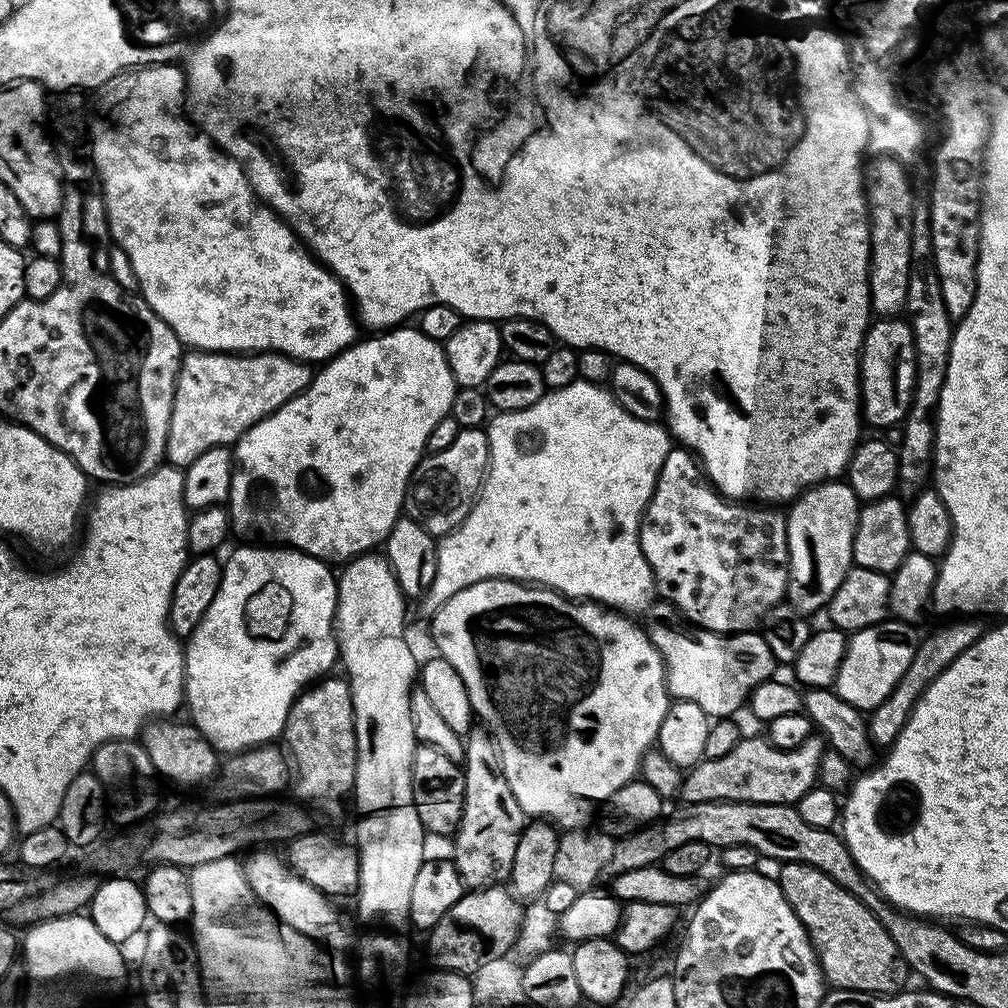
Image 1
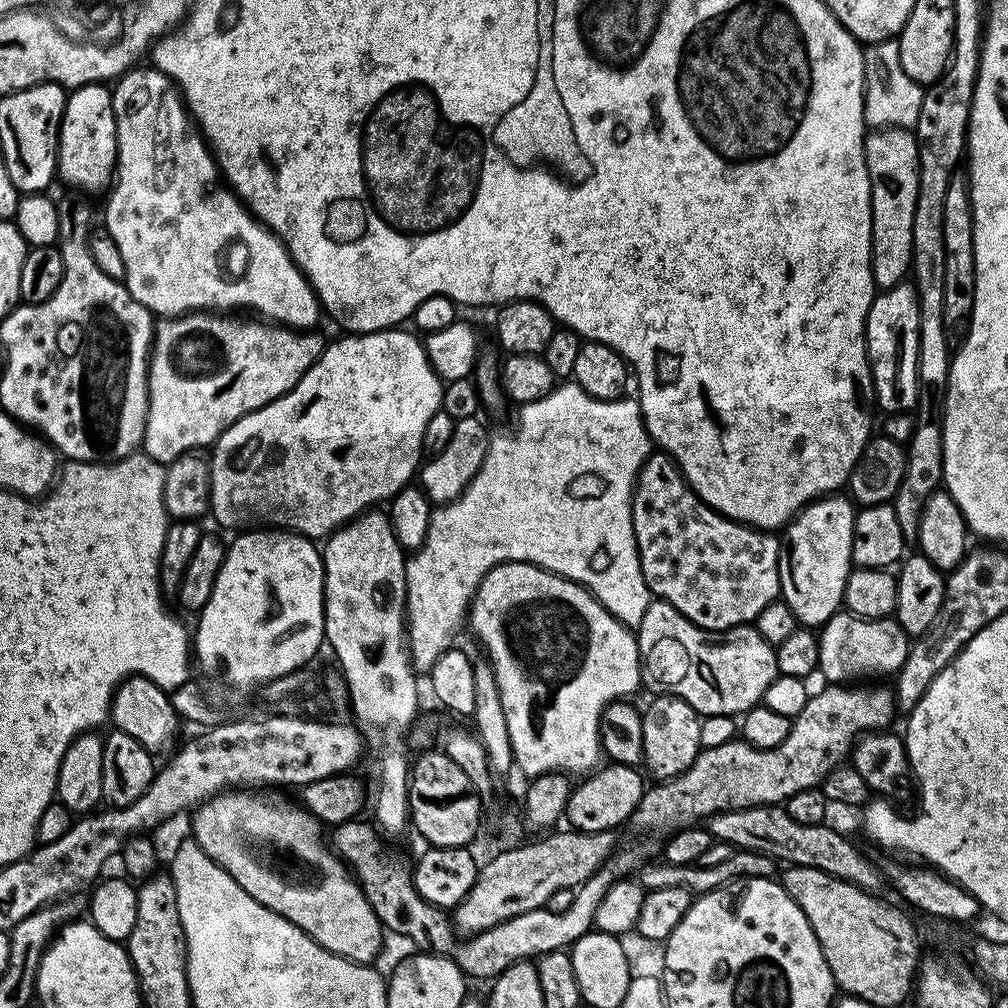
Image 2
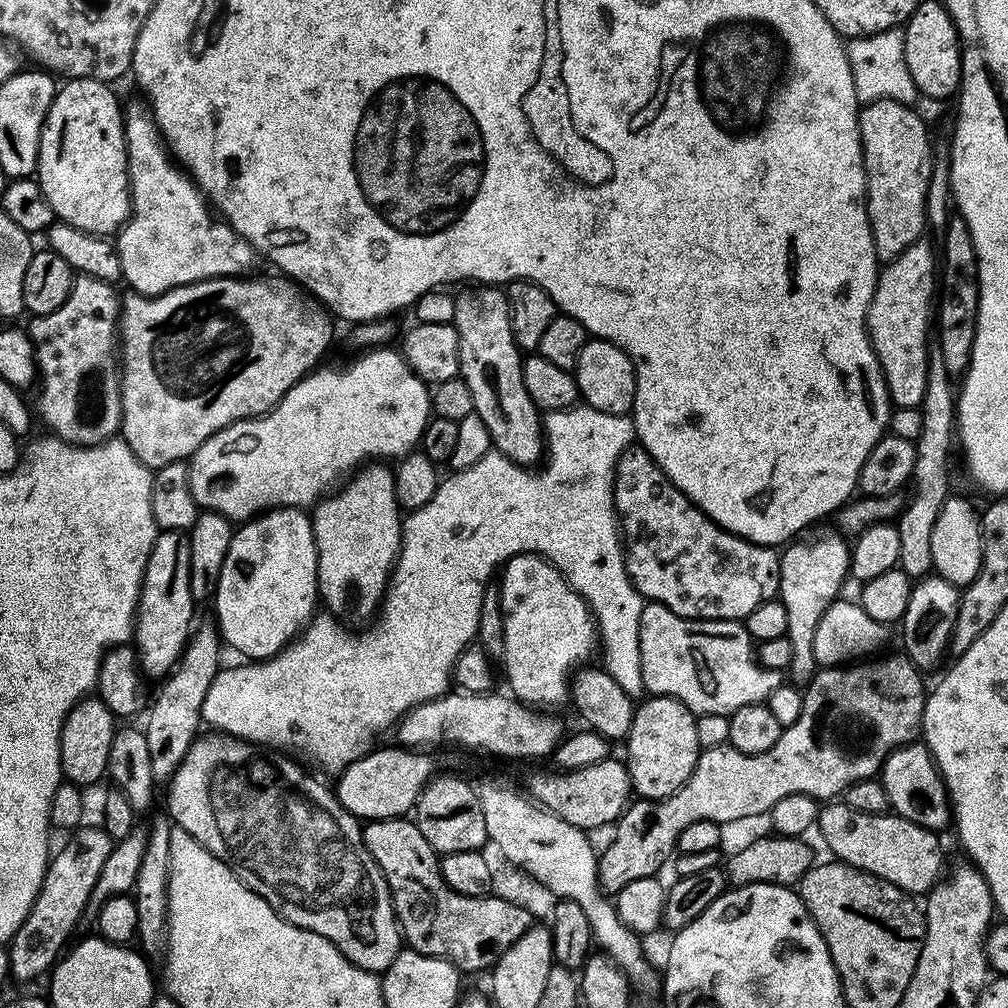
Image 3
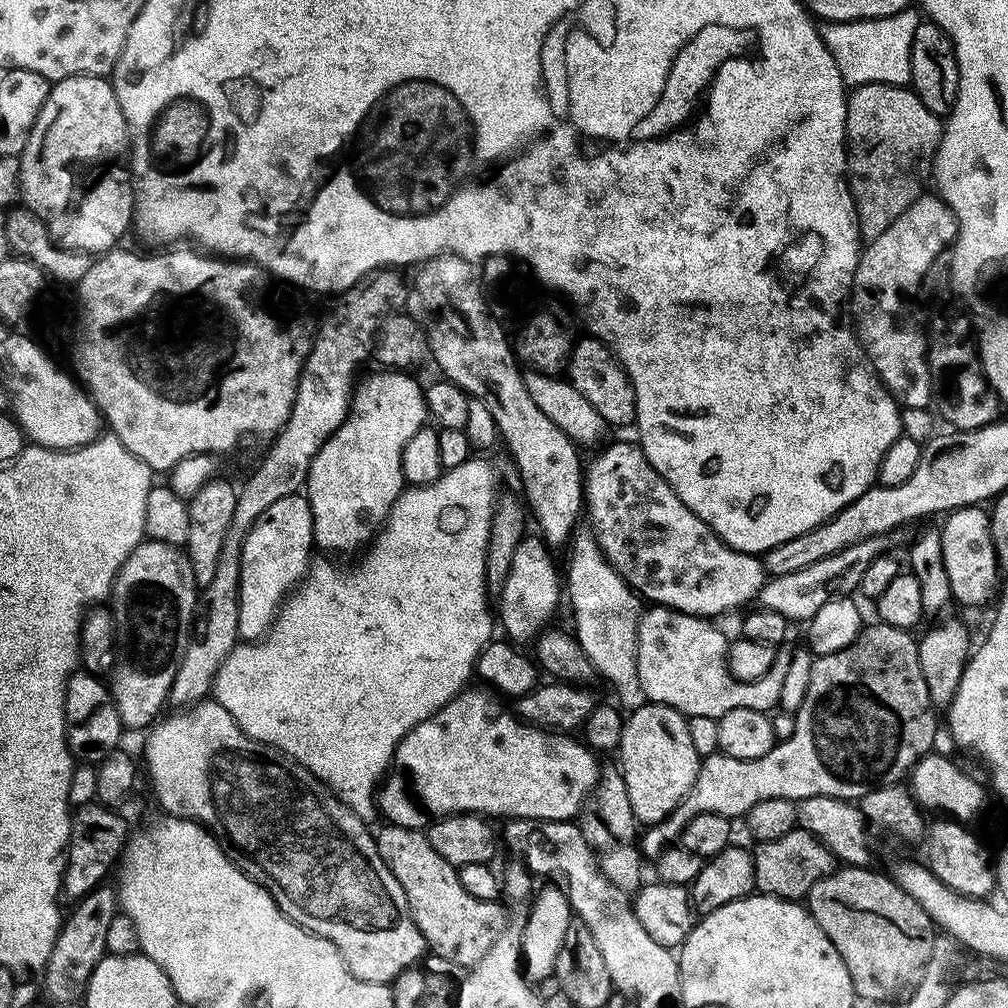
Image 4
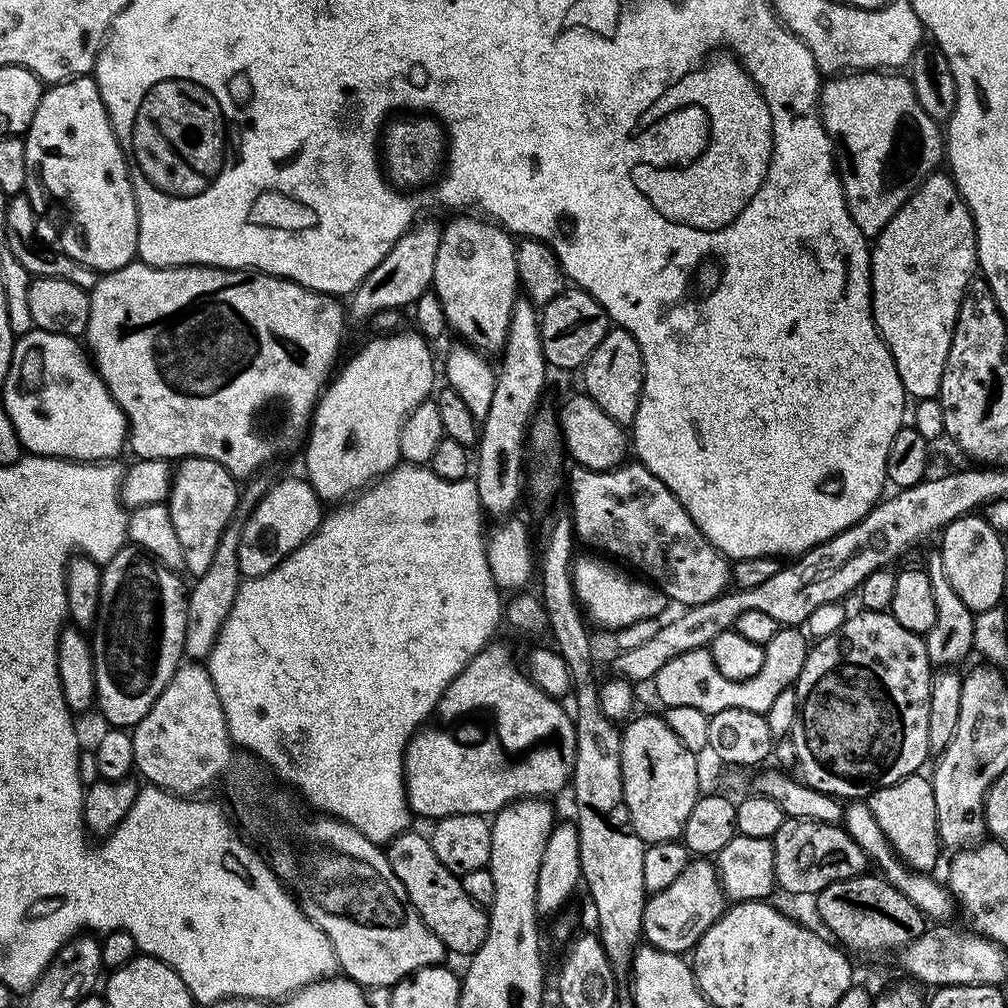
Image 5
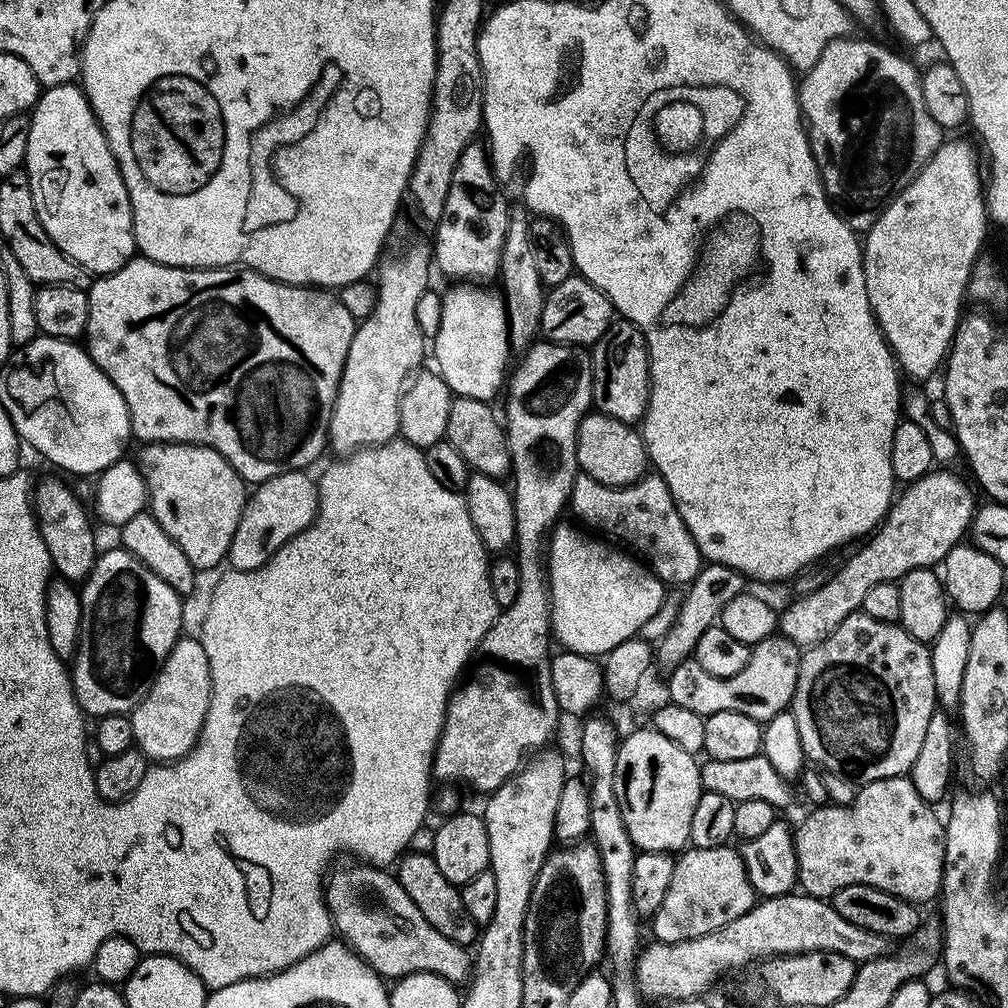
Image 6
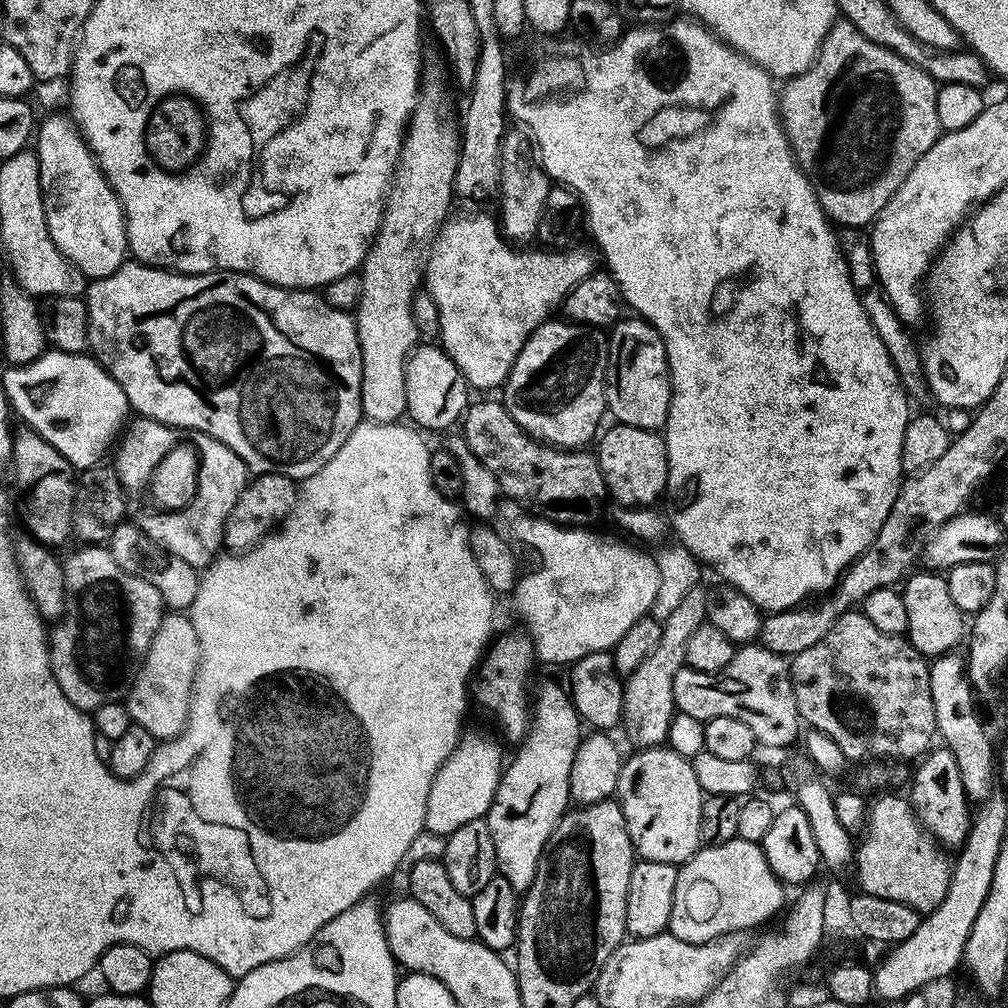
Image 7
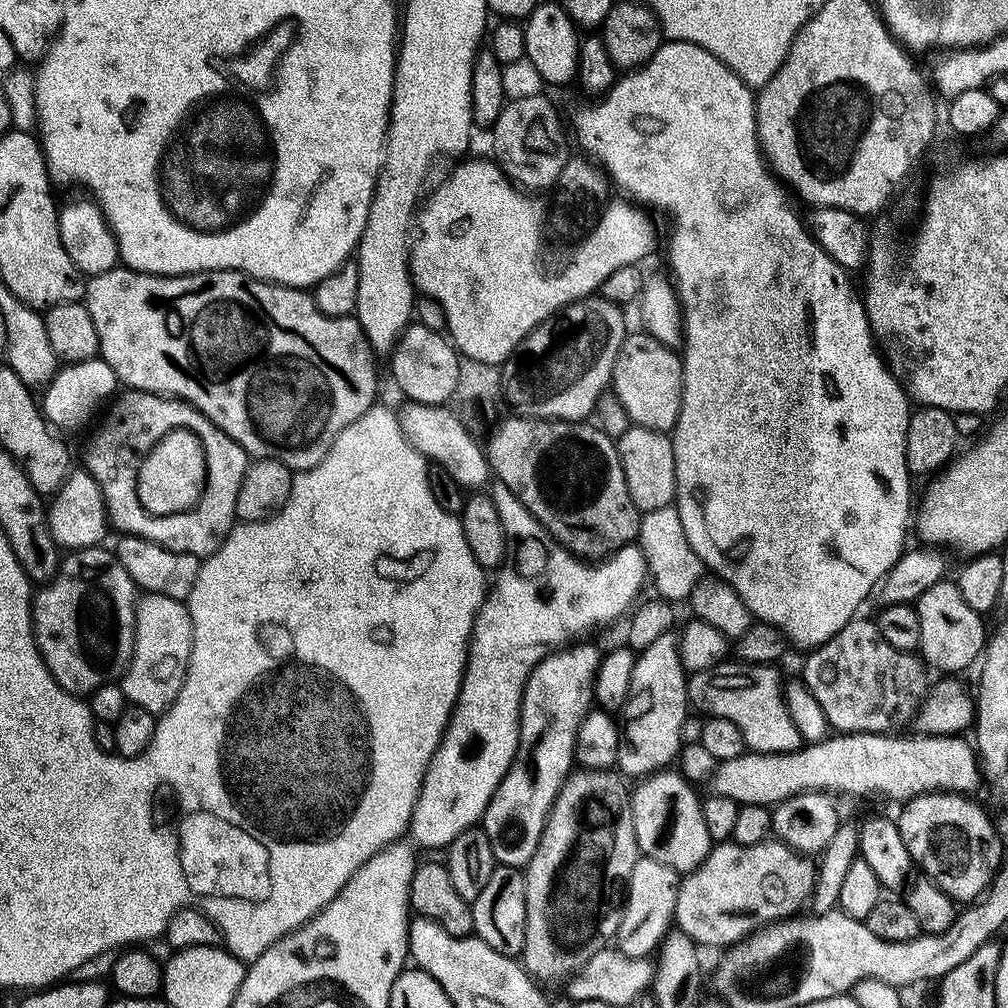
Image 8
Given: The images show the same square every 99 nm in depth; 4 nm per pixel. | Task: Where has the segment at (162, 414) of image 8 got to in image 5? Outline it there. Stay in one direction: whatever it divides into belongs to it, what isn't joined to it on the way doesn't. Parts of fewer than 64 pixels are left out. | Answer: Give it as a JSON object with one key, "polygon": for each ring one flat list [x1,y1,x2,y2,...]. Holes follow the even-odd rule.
{"polygon":[[189,456,175,465,166,503,174,522,174,531,178,533,178,542,182,542,184,568,189,572,189,577,206,574,222,534,237,515,236,504,240,500,240,493,237,477,231,476,223,466,210,458]]}

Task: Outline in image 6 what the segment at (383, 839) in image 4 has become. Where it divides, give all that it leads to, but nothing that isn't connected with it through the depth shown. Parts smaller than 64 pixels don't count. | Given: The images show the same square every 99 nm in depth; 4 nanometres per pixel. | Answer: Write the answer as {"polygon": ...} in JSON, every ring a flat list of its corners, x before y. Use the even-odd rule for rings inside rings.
{"polygon":[[412,850,401,855,395,865,394,875,402,886,402,890,406,890,406,894,410,894,410,902,414,902,414,906,418,906,418,910,422,910,422,918,426,918,426,922,430,922,430,926,434,926,434,930,438,930,438,934,450,938,450,942,455,944,472,946,477,943,478,926,474,922,474,918,470,918,470,910,466,910,466,902,462,902,460,888,446,882,442,870,438,870,438,862,434,862,434,858,427,851,415,852]]}

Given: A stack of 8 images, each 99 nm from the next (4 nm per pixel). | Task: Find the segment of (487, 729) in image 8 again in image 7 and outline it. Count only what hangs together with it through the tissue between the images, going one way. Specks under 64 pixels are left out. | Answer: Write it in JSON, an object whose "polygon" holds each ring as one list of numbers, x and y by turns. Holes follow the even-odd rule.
{"polygon":[[544,518,548,520,528,520,524,524,524,529,520,532,518,539,518,555,520,562,520,581,516,583,514,599,516,599,516,612,524,619,523,627,532,638,532,645,536,647,536,655,541,661,548,664,565,664,571,666,576,661,586,658,586,654,595,652,606,652,616,647,616,644,622,638,634,622,638,622,643,616,649,615,652,610,652,603,658,595,659,566,655,559,644,552,639,552,636,548,631,548,628,544,623,544,620,540,611,540,608,536,603,536,600,532,591,532,593,529,588,526,565,526,555,519],[484,732,463,733,462,739,452,753,446,758,444,765,438,770,434,782,430,786,430,794,426,798,426,818,424,827,430,833,437,832,440,838,447,838,458,826,466,826,466,822,474,822,487,817,496,787,500,785,502,760,500,764,500,748]]}

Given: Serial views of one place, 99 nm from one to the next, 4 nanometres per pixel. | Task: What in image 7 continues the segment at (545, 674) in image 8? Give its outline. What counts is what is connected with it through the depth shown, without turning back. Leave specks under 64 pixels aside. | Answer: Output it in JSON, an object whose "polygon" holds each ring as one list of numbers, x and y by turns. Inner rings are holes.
{"polygon":[[548,680,540,689,535,689,534,703,530,708,528,731,519,741,520,749,512,761,507,761,503,769,500,785,496,787,496,793,492,799,492,805,486,817,490,826,490,834,494,838,494,850,496,851,496,867,499,875,510,882,510,886,517,894,528,891,530,882,534,882,534,874,538,870,538,858,550,838,550,834,556,829,556,824,569,811,570,797,570,766,574,762,574,754,578,750,582,739,582,721,576,712,576,706,572,701,571,691,554,681]]}

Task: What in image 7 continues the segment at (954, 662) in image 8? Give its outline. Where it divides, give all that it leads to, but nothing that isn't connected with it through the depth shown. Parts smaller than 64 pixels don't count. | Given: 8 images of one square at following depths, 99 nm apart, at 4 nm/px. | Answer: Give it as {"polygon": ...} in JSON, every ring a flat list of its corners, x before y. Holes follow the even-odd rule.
{"polygon":[[916,570,903,581,906,602,907,640,926,658,944,656,966,640,966,616,954,604,947,579,936,570]]}

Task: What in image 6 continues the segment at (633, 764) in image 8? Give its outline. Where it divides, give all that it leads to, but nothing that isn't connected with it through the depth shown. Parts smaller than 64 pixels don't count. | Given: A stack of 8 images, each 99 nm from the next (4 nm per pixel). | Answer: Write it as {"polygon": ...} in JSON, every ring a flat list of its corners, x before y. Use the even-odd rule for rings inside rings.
{"polygon":[[708,562,701,567,699,575,687,585,685,592,688,593,683,593,677,620,670,626,669,632,658,641,658,660,659,663,661,660,665,664,665,669,675,668,695,653,698,638,702,638,702,634,706,634,706,630,719,621,720,612,726,610,726,602,732,601,739,592,745,591,744,583,744,573,730,566]]}

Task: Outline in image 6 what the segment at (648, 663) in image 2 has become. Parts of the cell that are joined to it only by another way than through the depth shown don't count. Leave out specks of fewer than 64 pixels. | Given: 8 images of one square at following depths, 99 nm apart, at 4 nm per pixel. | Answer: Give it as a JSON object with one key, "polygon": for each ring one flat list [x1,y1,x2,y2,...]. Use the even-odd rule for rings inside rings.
{"polygon":[[773,634,752,648,746,666,730,678,714,678,710,674,706,674,706,670,702,670,702,666,698,666,696,659,689,658,671,669,669,676,672,677,668,680,667,699,678,706,686,706,686,710,694,710,702,717,718,714,718,710,738,710,738,714,746,714,755,720,767,722,775,718,779,712,789,711,792,695,798,682,801,655,802,649,798,645,782,635]]}

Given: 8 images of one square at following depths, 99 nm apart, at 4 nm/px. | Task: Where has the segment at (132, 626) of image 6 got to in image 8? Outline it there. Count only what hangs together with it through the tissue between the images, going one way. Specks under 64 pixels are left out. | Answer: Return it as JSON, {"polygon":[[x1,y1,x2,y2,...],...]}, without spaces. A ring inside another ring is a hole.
{"polygon":[[97,546,95,548,81,548,73,551,71,554,65,555,60,562,60,569,56,571,53,580,43,585,32,597,32,632,36,636,36,645,42,654,42,658,46,662,46,666,50,670,52,677,64,687,67,692,81,698,88,698,93,692,99,690,104,684,115,684,123,677,128,670,128,663,132,660,132,651,134,650,134,642,136,641,136,606,138,603,138,589,136,583,130,578,130,574,126,574,126,570,122,570,122,566,116,560,115,555,111,551,107,552,107,547]]}

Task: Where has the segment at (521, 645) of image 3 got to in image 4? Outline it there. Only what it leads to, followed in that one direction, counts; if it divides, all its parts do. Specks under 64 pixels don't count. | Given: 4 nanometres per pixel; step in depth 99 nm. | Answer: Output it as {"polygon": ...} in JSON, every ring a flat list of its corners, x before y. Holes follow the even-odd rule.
{"polygon":[[525,535,514,550,504,589,498,599,500,620,504,623,505,630,509,632,507,635,516,642,535,641,542,629,553,623,552,615,560,604,560,596,562,600,562,580,561,577,560,580,556,577,556,570,548,558,549,549,543,540,532,536]]}

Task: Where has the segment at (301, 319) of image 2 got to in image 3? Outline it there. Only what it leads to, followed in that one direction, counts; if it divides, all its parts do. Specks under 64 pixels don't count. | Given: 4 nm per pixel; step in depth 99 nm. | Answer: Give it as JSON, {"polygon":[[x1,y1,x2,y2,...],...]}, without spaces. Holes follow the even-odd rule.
{"polygon":[[132,104,129,108,127,105,124,122,132,211,114,240,124,271,123,283,128,283,132,287,129,289,135,290,141,296,161,296,163,292,183,284,212,280,216,276,243,277,251,273,252,263,258,260,258,253,227,222,214,215,195,180,170,155,151,111,141,104]]}

